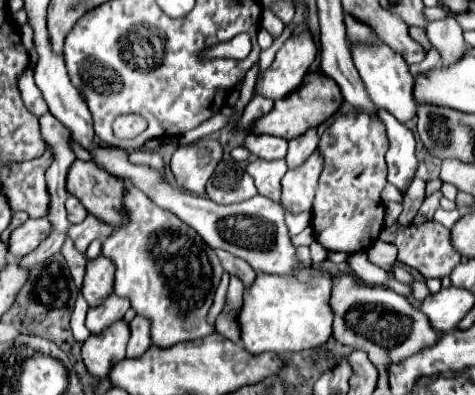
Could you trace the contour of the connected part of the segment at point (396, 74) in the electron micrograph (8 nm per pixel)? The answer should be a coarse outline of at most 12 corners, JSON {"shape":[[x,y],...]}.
{"shape":[[356,45],[370,99],[406,123],[414,75],[388,45]]}

